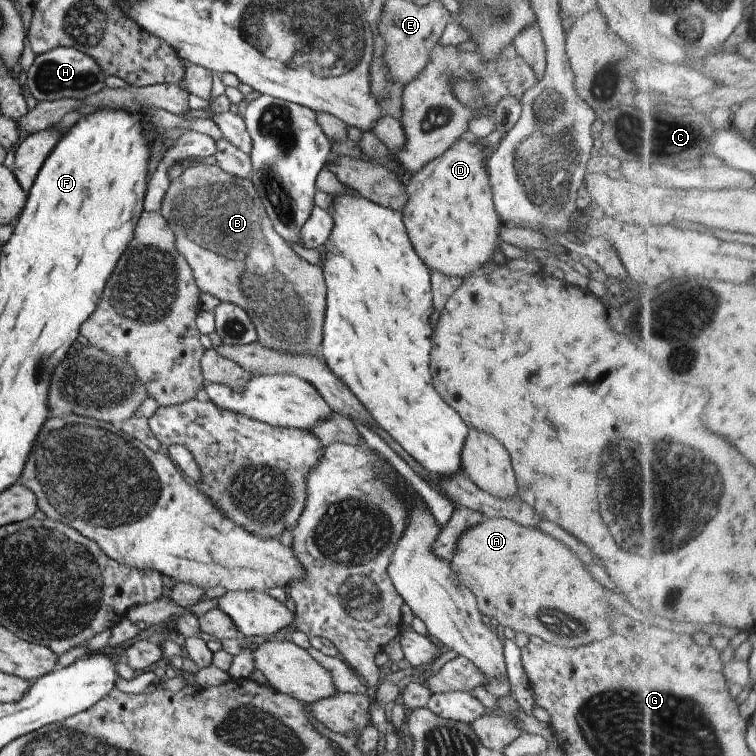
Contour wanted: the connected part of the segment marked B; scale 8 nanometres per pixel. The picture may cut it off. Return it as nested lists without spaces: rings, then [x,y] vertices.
[[[202,162],[197,163],[196,166],[183,169],[179,177],[168,184],[160,204],[159,212],[174,232],[175,248],[177,252],[180,252],[184,256],[192,272],[195,284],[201,293],[207,293],[220,300],[220,302],[225,301],[244,310],[254,326],[256,341],[263,348],[279,351],[280,353],[288,353],[289,355],[303,354],[310,355],[311,357],[319,356],[326,293],[322,267],[319,264],[309,264],[303,258],[296,255],[288,244],[274,231],[250,179],[240,179],[239,177],[231,176],[223,172],[217,165],[205,165]]]

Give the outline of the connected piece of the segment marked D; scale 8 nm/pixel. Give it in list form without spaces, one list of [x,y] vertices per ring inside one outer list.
[[[469,134],[461,136],[441,156],[428,161],[417,170],[406,186],[408,201],[400,210],[402,223],[413,250],[429,272],[437,271],[448,277],[463,278],[480,271],[489,260],[500,257],[496,242],[501,220],[494,209],[488,174],[481,162],[491,154],[491,149],[475,145],[475,139]]]

